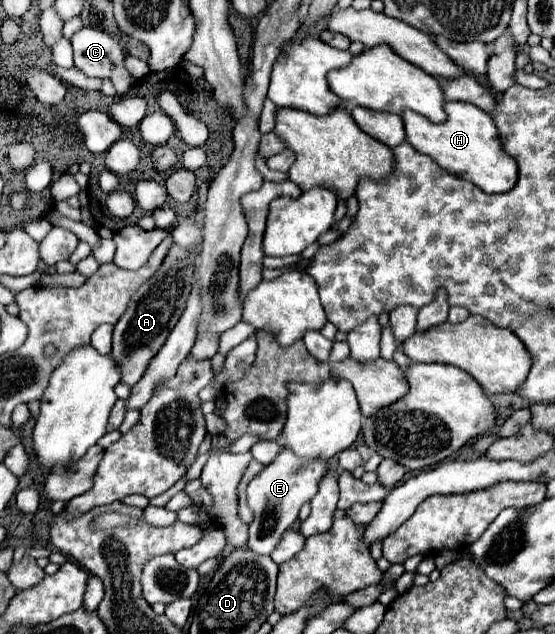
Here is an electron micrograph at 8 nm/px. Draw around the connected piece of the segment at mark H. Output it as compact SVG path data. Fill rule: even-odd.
M446 103L446 113L448 113L448 119L444 123L430 123L426 117L406 109L406 113L402 113L402 119L404 119L404 125L406 125L406 141L418 153L424 153L424 155L432 157L448 173L452 173L456 177L462 177L466 181L472 181L484 193L506 193L506 191L510 191L518 181L518 165L504 151L494 119L486 111L482 111L482 109L478 109L470 103Z

